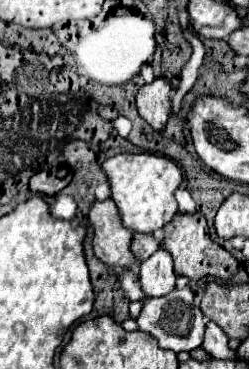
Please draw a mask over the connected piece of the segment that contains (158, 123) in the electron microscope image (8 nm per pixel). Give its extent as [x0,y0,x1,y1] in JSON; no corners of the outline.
[135,76,173,130]

